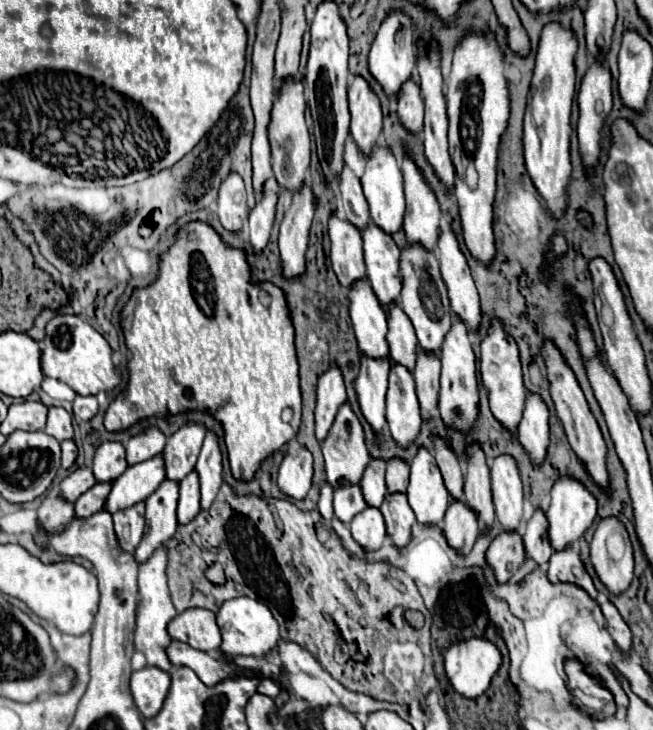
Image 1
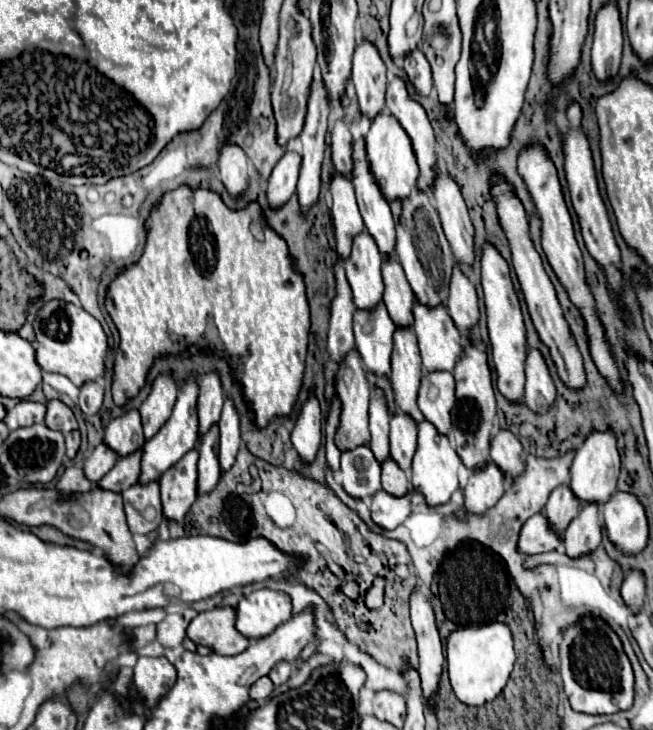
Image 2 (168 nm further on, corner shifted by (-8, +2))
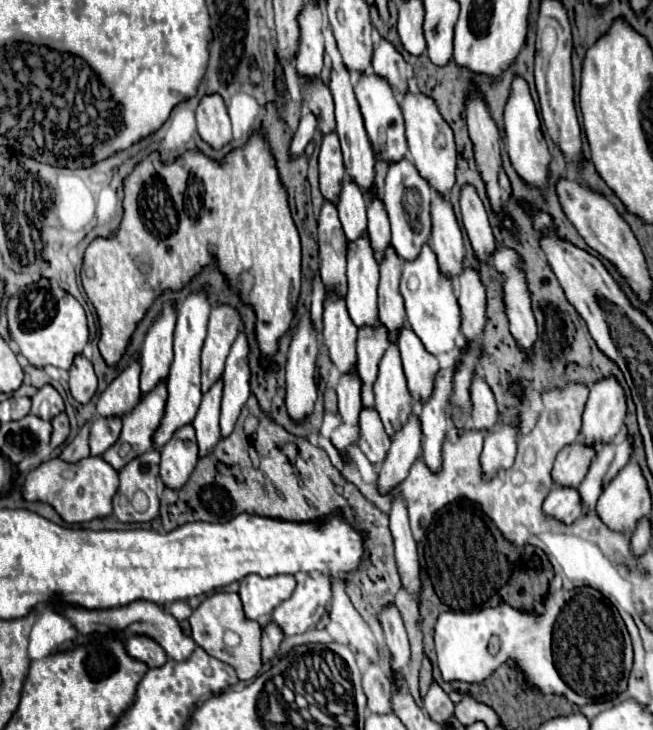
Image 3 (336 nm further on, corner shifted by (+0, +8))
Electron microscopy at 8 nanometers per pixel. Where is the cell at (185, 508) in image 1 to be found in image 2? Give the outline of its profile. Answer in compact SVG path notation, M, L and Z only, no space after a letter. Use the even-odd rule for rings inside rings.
M212 426L208 434L204 434L198 446L198 494L212 492L220 480L220 464L218 464L218 426Z

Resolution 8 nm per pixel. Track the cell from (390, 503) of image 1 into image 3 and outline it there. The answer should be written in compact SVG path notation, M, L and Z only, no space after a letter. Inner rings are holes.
M362 408L358 426L360 426L360 436L358 436L360 450L372 464L382 464L390 448L390 436L384 432L376 408Z

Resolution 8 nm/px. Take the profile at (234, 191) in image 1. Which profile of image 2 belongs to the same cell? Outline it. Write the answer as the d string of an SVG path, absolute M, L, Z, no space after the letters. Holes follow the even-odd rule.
M224 146L218 158L218 174L228 194L232 198L240 198L242 192L246 192L250 180L250 166L246 154L238 146Z

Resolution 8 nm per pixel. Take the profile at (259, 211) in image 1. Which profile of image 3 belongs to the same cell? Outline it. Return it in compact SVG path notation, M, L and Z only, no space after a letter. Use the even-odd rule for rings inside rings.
M306 112L306 114L302 116L302 120L300 120L300 126L298 126L298 130L296 130L296 134L294 134L294 140L292 140L292 146L290 146L292 156L304 154L306 144L312 140L312 136L314 136L314 132L316 132L316 126L318 126L316 116L314 116L312 112Z

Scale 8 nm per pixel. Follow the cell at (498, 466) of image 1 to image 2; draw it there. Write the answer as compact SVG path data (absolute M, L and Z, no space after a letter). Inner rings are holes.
M498 430L494 434L492 446L490 446L490 458L504 472L506 480L516 480L516 476L524 472L522 444L508 430Z

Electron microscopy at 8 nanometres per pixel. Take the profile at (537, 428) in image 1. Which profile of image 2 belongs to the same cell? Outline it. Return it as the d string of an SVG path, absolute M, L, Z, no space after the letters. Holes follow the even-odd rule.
M528 350L526 358L526 388L524 388L524 404L532 408L532 412L548 412L548 408L556 400L556 388L550 378L550 372L544 364L544 358L538 350Z

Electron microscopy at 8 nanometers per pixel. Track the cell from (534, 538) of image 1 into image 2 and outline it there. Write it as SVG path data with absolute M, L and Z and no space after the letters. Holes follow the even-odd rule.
M568 486L556 488L542 510L542 514L548 518L550 528L558 534L564 534L568 524L576 518L576 512L580 512L580 500L570 492Z

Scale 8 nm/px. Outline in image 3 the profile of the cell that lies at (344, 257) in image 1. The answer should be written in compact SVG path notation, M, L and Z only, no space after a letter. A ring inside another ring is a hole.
M328 132L322 136L322 148L320 148L320 190L326 200L336 202L340 194L340 184L344 178L344 162L342 162L342 150L336 132Z

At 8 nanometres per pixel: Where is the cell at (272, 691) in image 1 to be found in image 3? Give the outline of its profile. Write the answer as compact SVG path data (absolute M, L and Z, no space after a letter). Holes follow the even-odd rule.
M266 622L264 630L262 630L262 660L268 662L280 648L284 634L280 630L280 626L276 626L274 622Z

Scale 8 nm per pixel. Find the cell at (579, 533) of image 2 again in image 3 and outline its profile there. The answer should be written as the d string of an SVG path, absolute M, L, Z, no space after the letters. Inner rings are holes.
M630 434L624 436L622 440L610 442L608 446L600 446L600 450L596 452L590 464L586 478L578 486L584 508L588 508L590 512L594 510L596 500L600 498L604 486L618 474L620 468L628 464L630 456L632 456L632 436Z

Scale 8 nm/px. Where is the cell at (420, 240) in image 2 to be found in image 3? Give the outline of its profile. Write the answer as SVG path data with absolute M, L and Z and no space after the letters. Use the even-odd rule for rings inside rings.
M402 158L400 162L390 162L384 186L384 206L392 224L392 246L404 260L414 260L420 254L422 244L430 238L432 192L434 190L428 186L428 182L420 176L416 166L408 158Z

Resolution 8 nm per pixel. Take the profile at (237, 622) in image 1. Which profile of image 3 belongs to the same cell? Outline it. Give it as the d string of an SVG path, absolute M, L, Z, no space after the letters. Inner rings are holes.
M248 574L240 582L240 598L244 612L252 620L264 620L272 610L286 598L292 596L296 580L290 574L260 578L258 574Z

